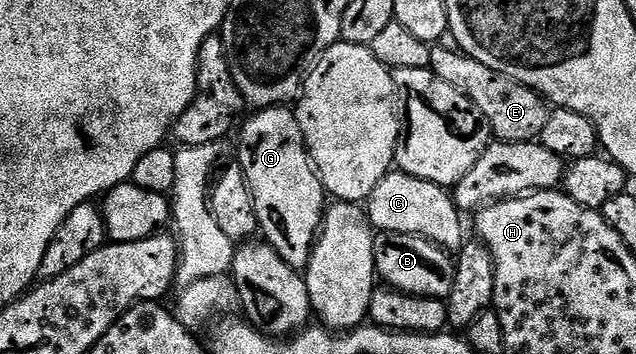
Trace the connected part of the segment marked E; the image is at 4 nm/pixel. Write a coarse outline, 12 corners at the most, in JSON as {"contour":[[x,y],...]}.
{"contour":[[450,45],[429,69],[487,118],[501,142],[533,142],[548,103]]}

